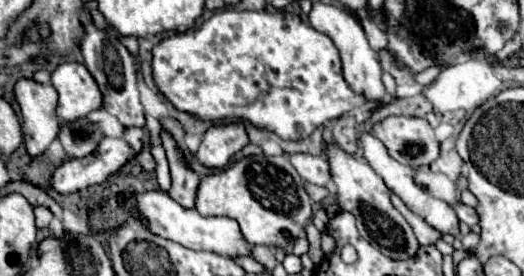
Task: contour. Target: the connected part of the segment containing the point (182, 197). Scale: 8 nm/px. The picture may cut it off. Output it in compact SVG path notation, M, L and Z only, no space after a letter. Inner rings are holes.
M161 129L161 143L163 143L163 149L167 153L169 167L171 167L169 195L181 207L191 209L191 207L195 207L195 193L197 193L197 185L199 185L199 175L187 165L185 153L181 151L181 147L173 139L173 135L165 129Z

